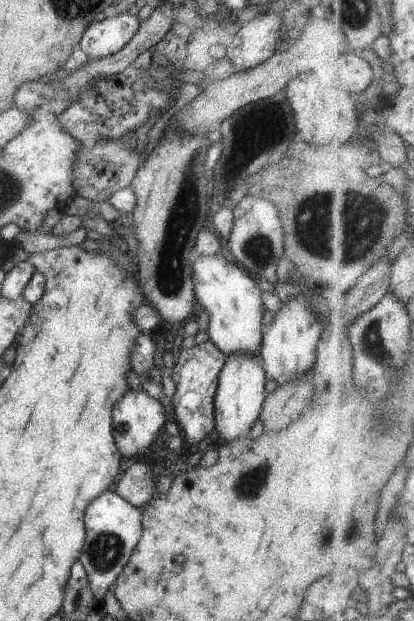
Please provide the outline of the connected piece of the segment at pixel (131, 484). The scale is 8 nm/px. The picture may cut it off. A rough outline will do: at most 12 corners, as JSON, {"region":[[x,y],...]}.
{"region":[[140,461],[118,476],[113,492],[142,509],[156,492],[152,467]]}

